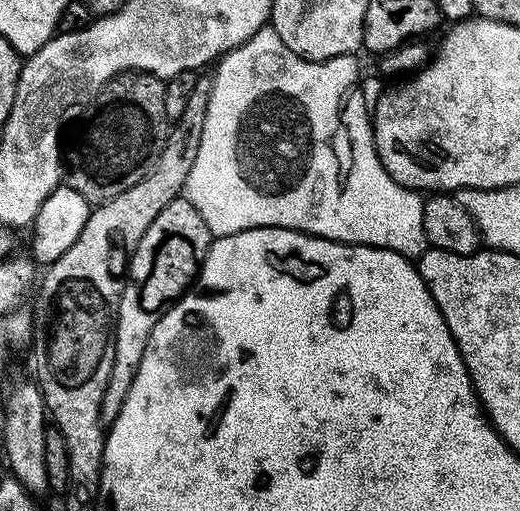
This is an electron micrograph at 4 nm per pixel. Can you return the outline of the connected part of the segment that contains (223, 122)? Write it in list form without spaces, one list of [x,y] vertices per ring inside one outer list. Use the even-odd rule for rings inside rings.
[[[268,25],[261,28],[252,39],[245,41],[240,47],[234,47],[218,60],[214,68],[215,75],[211,79],[209,93],[209,109],[205,109],[205,125],[201,129],[201,143],[197,145],[197,157],[193,167],[189,169],[185,198],[191,202],[193,209],[201,213],[205,225],[212,236],[232,235],[258,227],[284,227],[290,231],[303,231],[306,235],[316,235],[322,239],[332,239],[338,243],[360,243],[366,247],[384,247],[396,251],[412,261],[418,260],[429,244],[423,232],[424,196],[418,190],[402,187],[381,165],[379,154],[375,148],[375,132],[371,130],[369,99],[363,96],[359,88],[359,63],[355,55],[342,55],[322,61],[302,59],[293,53],[277,37],[274,27]]]

